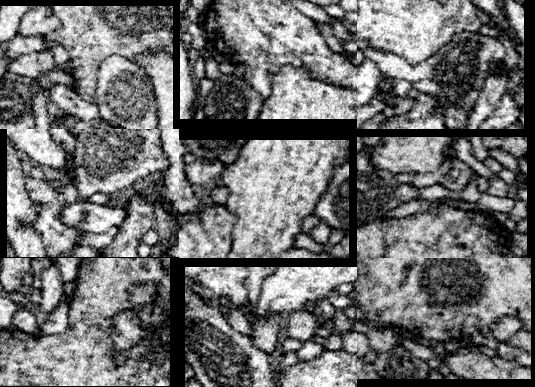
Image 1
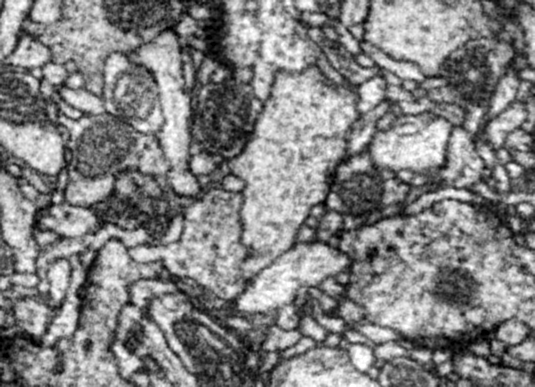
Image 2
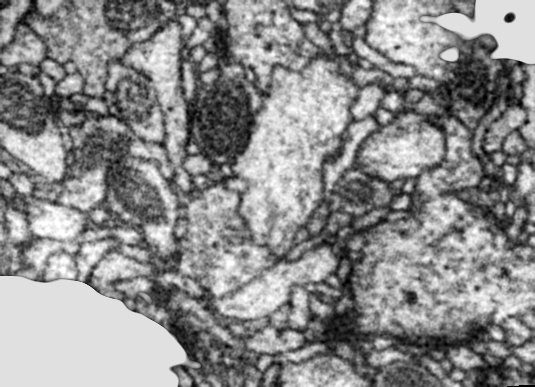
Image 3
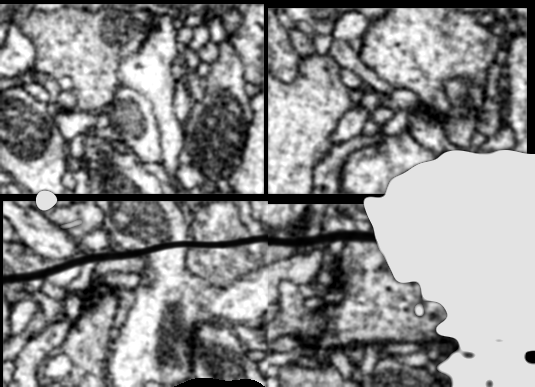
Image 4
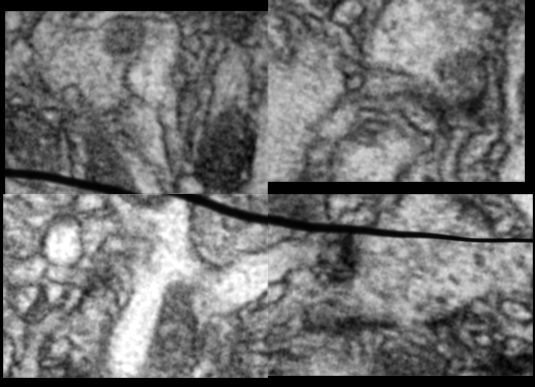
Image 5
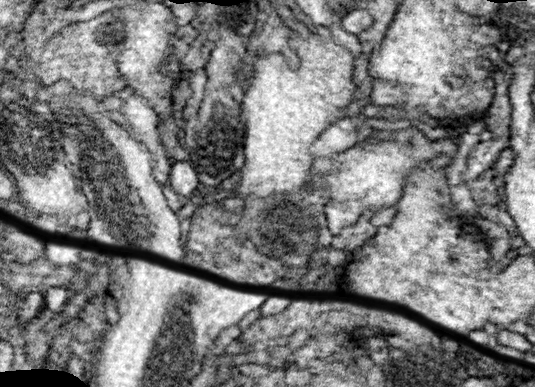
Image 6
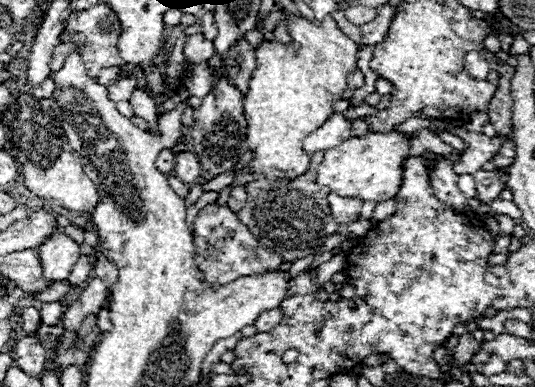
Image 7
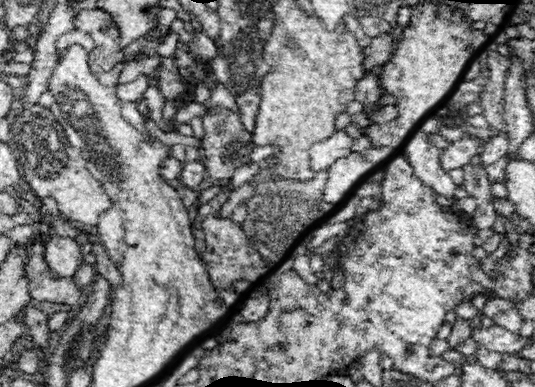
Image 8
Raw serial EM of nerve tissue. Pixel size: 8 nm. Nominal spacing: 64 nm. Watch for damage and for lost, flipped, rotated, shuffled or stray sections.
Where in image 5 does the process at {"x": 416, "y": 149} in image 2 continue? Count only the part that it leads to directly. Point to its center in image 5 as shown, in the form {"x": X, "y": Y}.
{"x": 371, "y": 163}

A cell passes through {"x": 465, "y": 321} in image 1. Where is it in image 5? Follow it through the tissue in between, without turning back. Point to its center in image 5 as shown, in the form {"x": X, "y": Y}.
{"x": 431, "y": 248}

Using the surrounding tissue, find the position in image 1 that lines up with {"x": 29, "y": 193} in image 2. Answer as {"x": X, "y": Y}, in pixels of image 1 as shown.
{"x": 36, "y": 191}

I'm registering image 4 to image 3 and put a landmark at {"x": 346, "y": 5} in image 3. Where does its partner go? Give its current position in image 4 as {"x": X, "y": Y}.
{"x": 338, "y": 18}

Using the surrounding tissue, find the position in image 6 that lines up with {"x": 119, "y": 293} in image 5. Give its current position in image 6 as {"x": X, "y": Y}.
{"x": 119, "y": 300}

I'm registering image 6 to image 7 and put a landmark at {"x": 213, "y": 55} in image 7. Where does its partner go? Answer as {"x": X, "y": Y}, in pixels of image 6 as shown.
{"x": 210, "y": 63}

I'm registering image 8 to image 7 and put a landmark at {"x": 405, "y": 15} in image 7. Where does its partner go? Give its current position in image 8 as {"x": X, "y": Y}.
{"x": 415, "y": 25}

